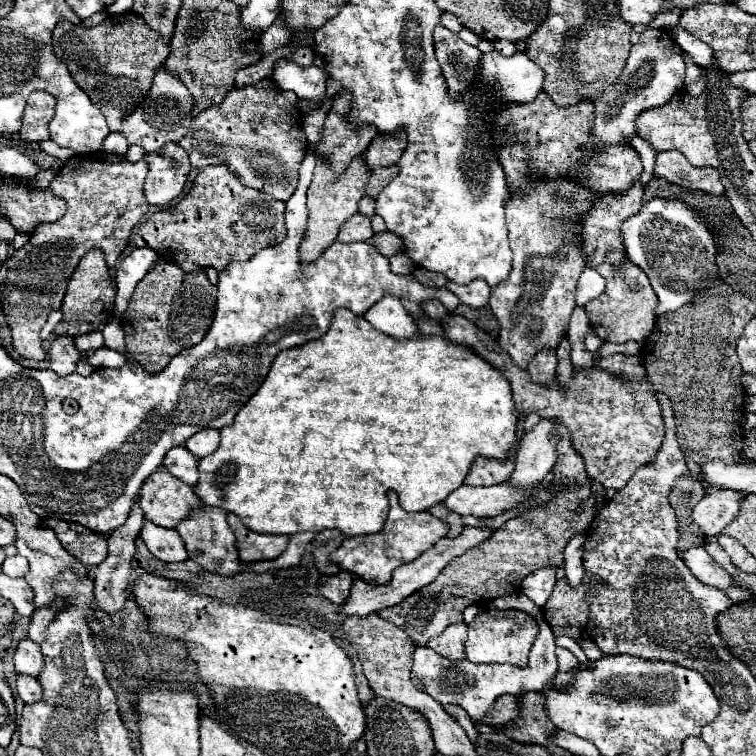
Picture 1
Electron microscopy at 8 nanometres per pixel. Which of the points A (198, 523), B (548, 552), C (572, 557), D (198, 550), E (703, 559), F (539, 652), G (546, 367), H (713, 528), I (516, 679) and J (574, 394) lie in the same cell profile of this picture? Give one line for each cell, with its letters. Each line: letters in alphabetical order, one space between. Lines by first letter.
A D
B
C
E
F I
G
H
J

